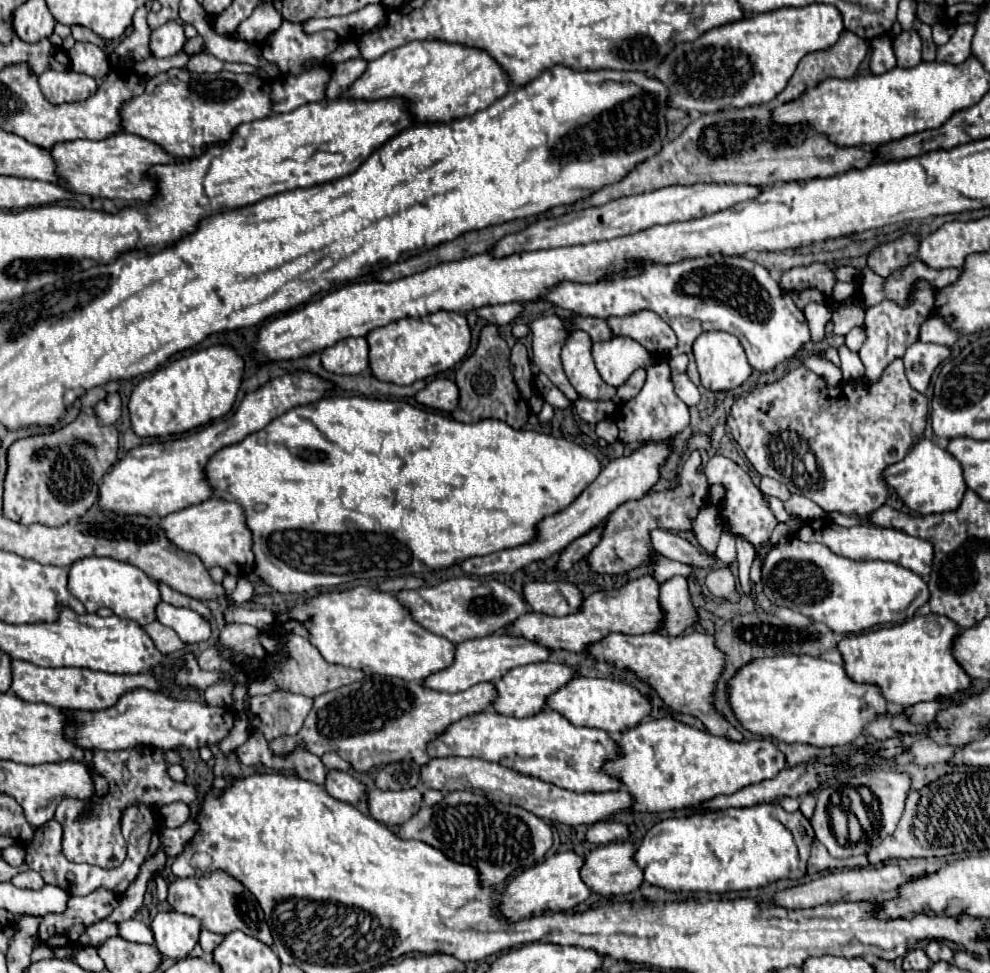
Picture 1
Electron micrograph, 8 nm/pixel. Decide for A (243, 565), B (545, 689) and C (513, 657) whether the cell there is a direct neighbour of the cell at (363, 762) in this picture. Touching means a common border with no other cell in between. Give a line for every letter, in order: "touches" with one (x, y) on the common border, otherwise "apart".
A: apart
B: touches (497, 695)
C: touches (457, 691)

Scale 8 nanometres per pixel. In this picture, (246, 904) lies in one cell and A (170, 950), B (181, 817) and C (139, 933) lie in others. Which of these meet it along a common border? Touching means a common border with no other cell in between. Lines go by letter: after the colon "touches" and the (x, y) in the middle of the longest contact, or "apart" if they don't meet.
A: touches (190, 914)
B: apart
C: apart

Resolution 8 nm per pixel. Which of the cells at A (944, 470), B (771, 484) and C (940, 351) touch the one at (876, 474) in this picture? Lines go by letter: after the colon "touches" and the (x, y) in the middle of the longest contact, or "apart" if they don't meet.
A: touches (897, 462)
B: touches (779, 482)
C: touches (908, 380)

